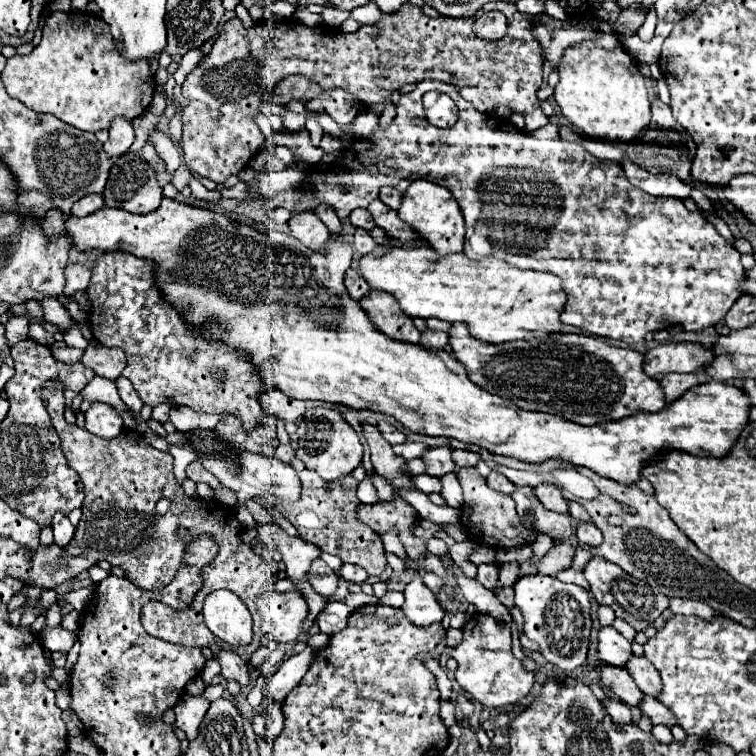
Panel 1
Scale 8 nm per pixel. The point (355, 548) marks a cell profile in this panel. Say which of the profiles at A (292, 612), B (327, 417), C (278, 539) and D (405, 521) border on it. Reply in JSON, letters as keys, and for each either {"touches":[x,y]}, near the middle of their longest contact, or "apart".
{"A":"apart","B":{"touches":[325,480]},"C":{"touches":[310,542]},"D":{"touches":[364,523]}}

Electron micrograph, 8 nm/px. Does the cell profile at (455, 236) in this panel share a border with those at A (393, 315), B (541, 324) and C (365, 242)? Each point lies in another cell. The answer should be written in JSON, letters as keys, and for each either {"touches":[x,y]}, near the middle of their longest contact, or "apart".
{"A":"apart","B":{"touches":[437,251]},"C":"apart"}

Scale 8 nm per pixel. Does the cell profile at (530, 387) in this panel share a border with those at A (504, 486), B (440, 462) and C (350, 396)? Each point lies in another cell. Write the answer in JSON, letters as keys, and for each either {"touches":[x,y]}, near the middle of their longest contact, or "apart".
{"A":"apart","B":"apart","C":{"touches":[595,424]}}

